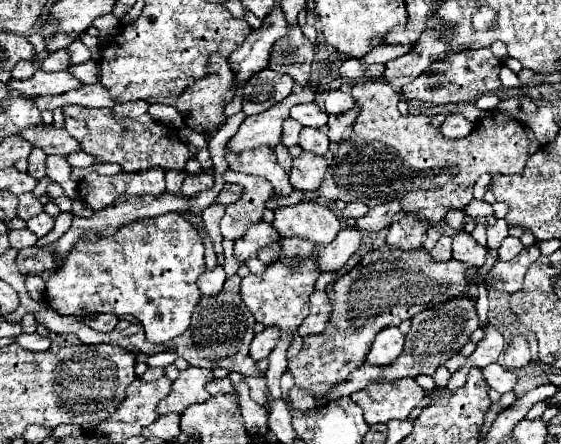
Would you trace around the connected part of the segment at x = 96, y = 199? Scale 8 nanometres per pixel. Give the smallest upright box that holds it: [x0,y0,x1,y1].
[79,169,165,209]

